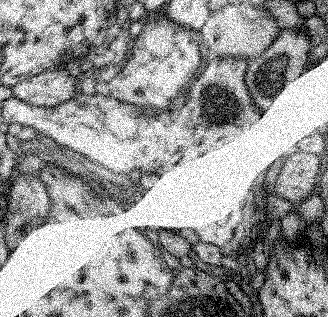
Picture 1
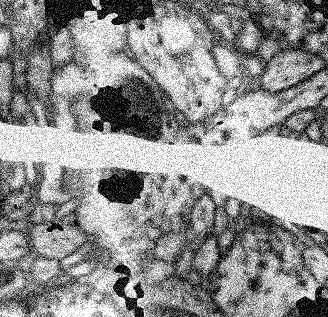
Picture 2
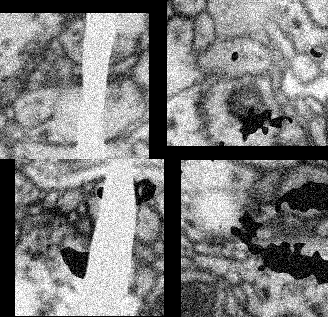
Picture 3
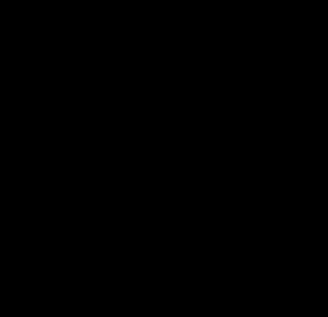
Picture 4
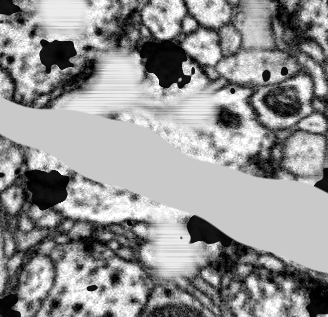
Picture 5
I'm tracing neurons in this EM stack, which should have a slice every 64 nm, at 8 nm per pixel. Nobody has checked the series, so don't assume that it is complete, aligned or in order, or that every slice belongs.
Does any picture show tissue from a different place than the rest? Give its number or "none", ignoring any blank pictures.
none

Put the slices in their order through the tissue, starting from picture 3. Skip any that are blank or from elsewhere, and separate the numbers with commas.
3, 5, 1, 2

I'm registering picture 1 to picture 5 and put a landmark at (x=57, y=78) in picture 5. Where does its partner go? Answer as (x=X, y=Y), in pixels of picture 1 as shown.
(x=51, y=58)

